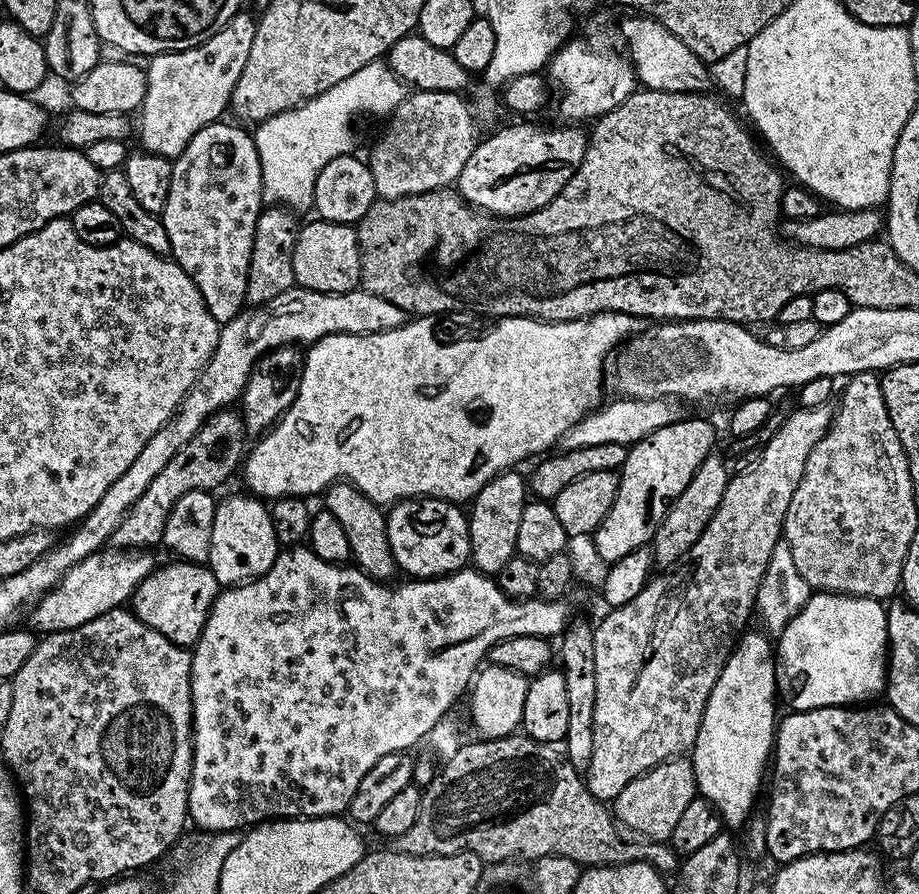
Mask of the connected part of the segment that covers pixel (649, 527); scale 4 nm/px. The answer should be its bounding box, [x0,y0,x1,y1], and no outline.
[594,418,716,562]

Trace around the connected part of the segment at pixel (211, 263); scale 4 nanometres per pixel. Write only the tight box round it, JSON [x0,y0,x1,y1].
[162,122,265,326]

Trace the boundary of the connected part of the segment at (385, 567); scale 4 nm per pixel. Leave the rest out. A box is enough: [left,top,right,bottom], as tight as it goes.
[323,482,398,582]

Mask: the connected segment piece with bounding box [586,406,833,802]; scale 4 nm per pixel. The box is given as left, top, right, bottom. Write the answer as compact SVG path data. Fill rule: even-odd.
M828 406L797 407L786 418L782 428L774 434L774 438L760 449L760 457L755 466L747 472L736 472L729 479L726 494L722 494L722 502L718 502L718 510L714 510L714 518L710 518L706 530L702 530L702 538L698 538L698 542L694 542L692 547L690 560L696 563L692 568L692 581L685 586L684 597L681 598L672 621L665 626L656 649L649 654L648 661L648 648L660 606L666 596L664 579L651 577L637 598L607 611L607 615L593 627L596 669L594 746L586 783L594 798L605 802L615 801L616 796L622 794L624 787L634 778L638 778L643 772L649 772L663 760L671 760L673 756L687 753L696 743L710 690L714 690L714 682L718 682L718 674L722 674L722 666L726 666L728 655L736 647L736 641L749 627L748 619L754 616L760 580L766 574L766 566L770 562L770 554L774 554L774 546L782 539L786 506L790 506L790 498L794 498L794 490L798 490L802 470L806 470L806 458L810 458L810 450L818 446L818 442L832 425L832 413L833 409ZM620 676L636 676L632 689L628 691L627 680Z

